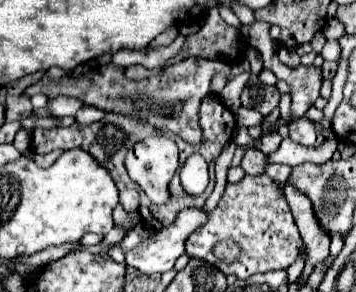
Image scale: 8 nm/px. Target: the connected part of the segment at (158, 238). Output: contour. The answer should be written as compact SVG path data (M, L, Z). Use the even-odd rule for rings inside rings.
M184 208L176 214L176 220L142 240L134 250L126 252L126 264L134 266L142 274L156 274L174 268L178 256L184 254L188 236L208 222L210 212L204 208Z

